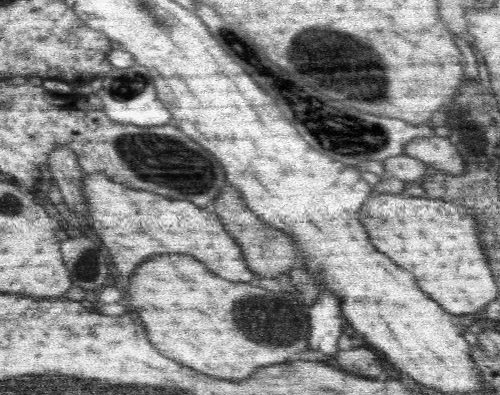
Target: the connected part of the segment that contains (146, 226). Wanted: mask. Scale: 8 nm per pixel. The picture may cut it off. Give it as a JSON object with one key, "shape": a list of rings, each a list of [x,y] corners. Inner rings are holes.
{"shape":[[[84,173],[83,191],[91,213],[86,221],[100,238],[103,248],[107,249],[110,265],[117,267],[117,272],[125,280],[129,280],[140,265],[156,255],[191,256],[213,274],[235,283],[258,280],[249,269],[241,247],[221,223],[217,211],[198,207],[191,201],[125,188],[104,174]]]}

